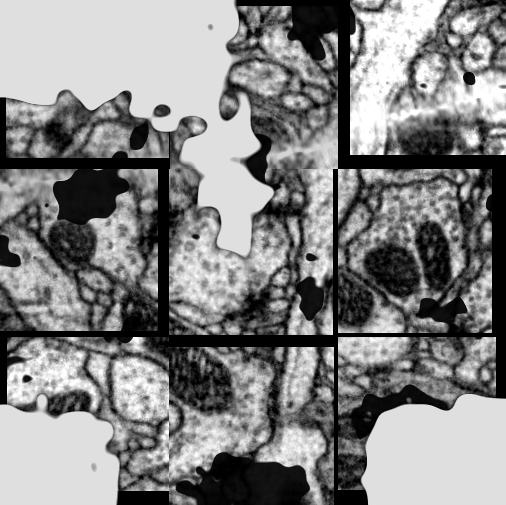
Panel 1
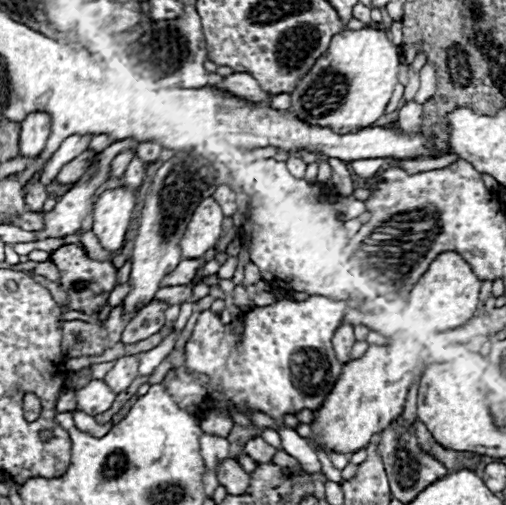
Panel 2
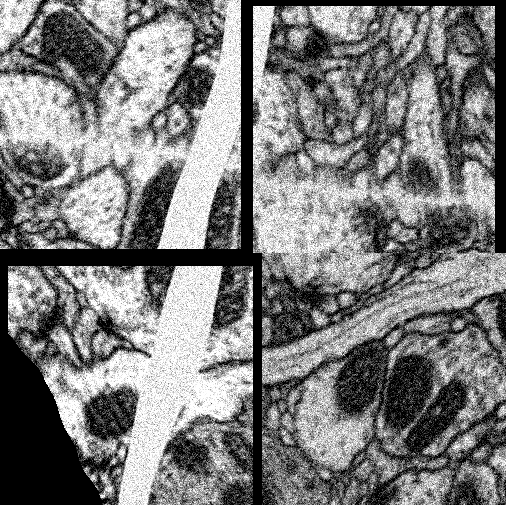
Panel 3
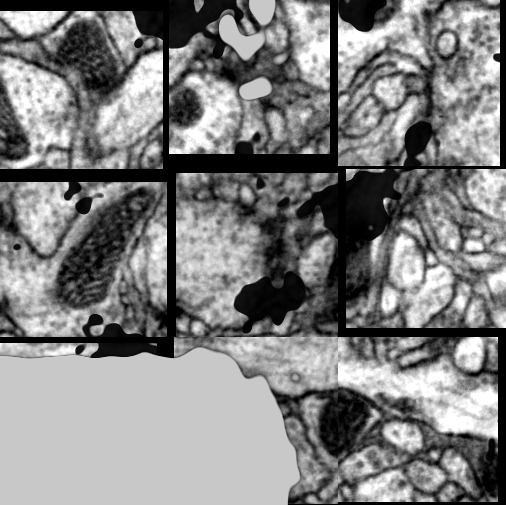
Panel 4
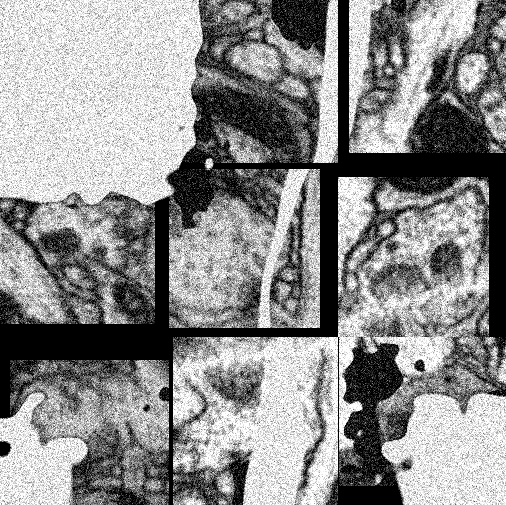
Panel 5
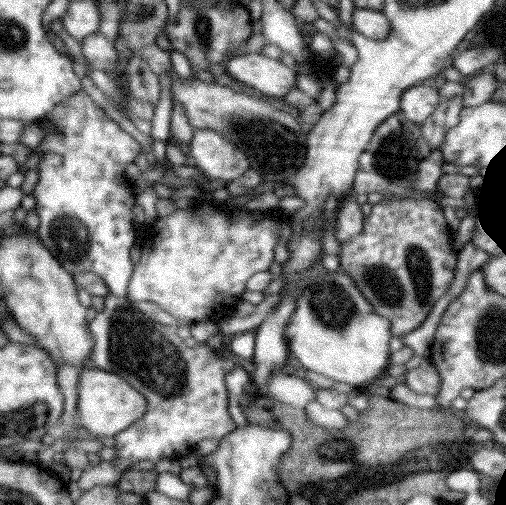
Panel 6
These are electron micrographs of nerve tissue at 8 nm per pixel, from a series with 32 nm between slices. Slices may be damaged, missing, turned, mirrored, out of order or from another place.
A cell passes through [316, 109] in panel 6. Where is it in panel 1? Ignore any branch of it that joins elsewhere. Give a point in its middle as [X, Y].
[318, 116]

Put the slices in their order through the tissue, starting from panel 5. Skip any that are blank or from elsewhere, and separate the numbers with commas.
5, 4, 3, 1, 2, 6

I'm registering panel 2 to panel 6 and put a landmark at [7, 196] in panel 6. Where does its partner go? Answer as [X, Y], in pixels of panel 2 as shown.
[291, 445]

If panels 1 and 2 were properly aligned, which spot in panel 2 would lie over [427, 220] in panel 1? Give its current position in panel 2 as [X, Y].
[242, 18]

